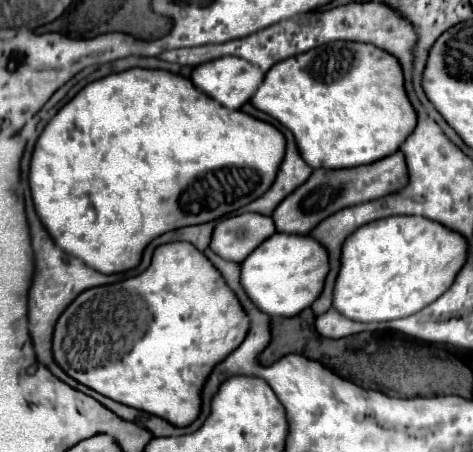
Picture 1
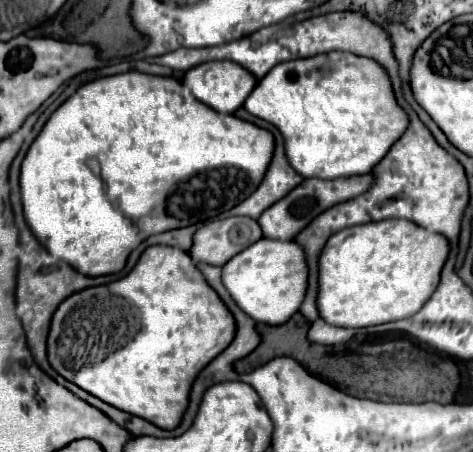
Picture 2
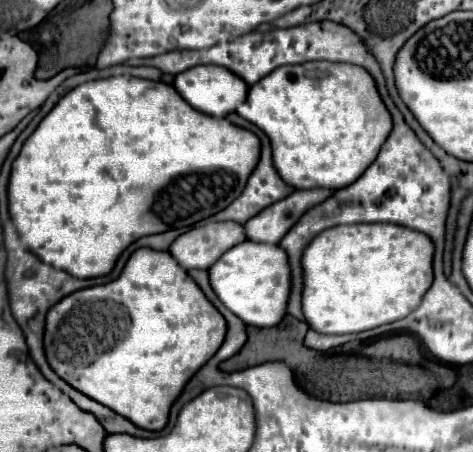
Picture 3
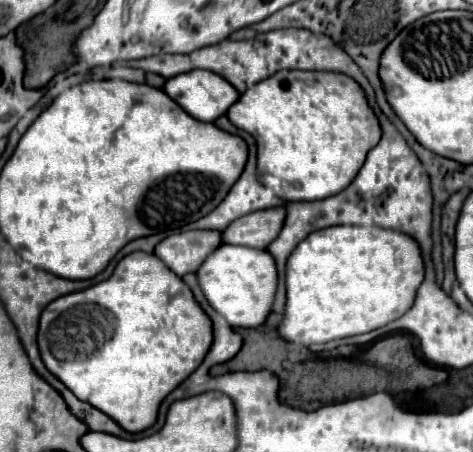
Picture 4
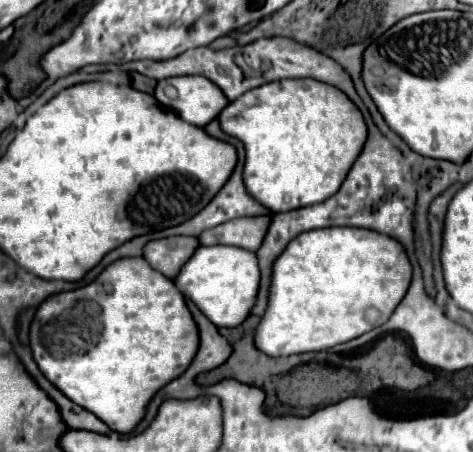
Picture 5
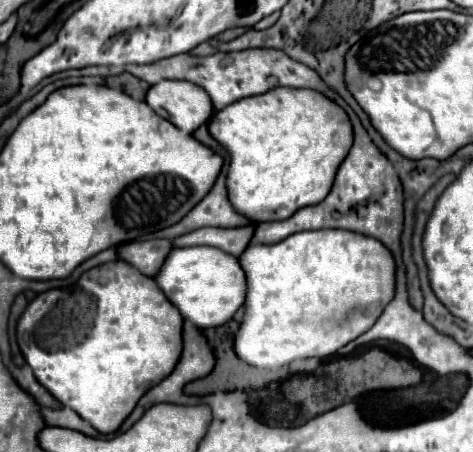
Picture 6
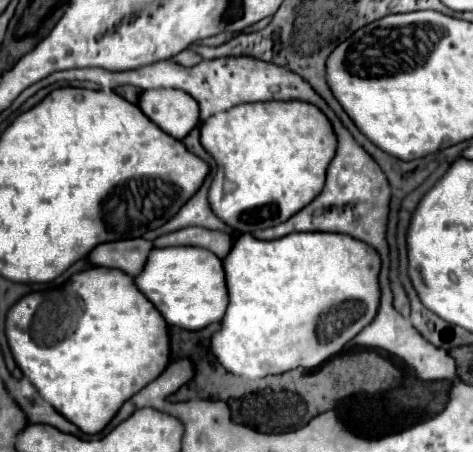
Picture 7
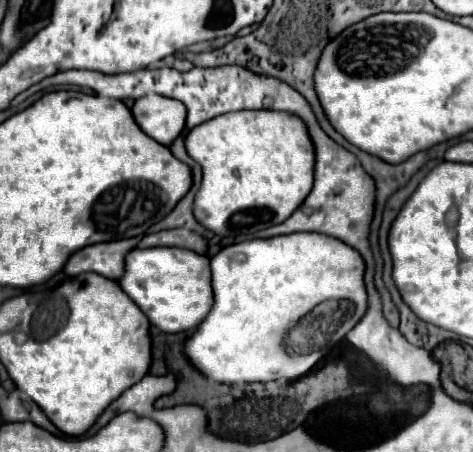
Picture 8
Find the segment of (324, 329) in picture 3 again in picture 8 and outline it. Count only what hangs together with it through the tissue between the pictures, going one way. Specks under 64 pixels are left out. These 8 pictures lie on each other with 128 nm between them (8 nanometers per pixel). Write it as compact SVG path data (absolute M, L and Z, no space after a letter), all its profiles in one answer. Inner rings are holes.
M286 234L266 240L254 238L232 244L212 258L214 308L196 328L196 332L188 338L186 356L202 374L220 384L300 378L324 356L324 352L318 350L304 356L288 356L288 352L284 352L284 336L288 336L290 328L294 328L308 312L312 312L314 306L330 298L354 302L358 322L368 308L364 272L364 258L352 246L324 234Z

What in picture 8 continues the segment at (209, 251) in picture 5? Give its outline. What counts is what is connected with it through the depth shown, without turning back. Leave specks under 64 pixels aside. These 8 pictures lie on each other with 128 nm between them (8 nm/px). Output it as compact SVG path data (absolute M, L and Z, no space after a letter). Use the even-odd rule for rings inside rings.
M186 248L132 250L126 258L126 274L118 280L122 290L142 308L150 324L162 332L186 332L196 328L212 308L210 258Z

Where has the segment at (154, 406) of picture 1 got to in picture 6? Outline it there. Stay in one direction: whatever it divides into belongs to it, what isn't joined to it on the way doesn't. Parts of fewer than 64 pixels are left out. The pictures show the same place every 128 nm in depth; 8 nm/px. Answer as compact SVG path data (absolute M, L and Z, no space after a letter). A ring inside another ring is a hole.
M124 260L106 262L102 266L88 270L86 274L82 274L76 288L80 288L80 292L88 292L88 296L96 300L96 316L92 316L92 328L88 328L88 336L84 336L84 340L76 344L76 348L64 348L64 352L44 352L40 344L32 344L32 328L36 328L36 324L44 320L44 312L48 312L48 308L52 308L52 304L56 304L56 300L64 296L64 292L56 290L42 292L34 298L34 302L28 304L26 312L18 322L18 344L34 376L44 388L48 388L48 392L54 398L58 398L64 406L76 410L98 432L110 434L122 426L122 422L130 416L138 400L152 386L156 386L158 382L172 374L182 354L182 316L180 312L176 312L176 308L172 308L172 304L168 304L164 292L156 288L154 278L144 276Z

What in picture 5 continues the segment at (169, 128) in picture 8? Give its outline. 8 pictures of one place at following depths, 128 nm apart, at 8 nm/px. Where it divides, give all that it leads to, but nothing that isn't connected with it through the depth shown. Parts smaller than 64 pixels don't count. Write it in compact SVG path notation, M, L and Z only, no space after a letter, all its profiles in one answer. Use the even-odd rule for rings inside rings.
M176 76L160 80L154 96L162 106L174 110L178 116L194 126L206 126L222 112L224 106L228 106L228 100L224 100L224 92L220 92L216 84L204 80L202 76ZM166 86L174 86L178 96L168 98L164 92Z

